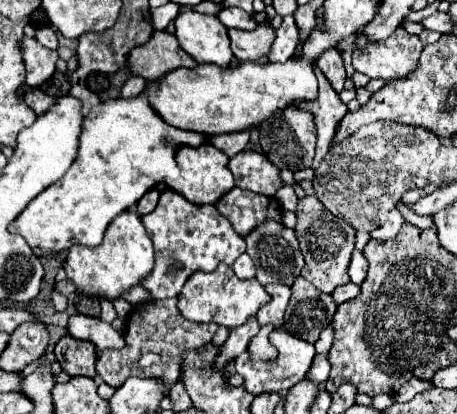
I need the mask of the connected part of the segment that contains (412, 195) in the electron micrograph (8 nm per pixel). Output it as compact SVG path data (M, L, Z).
M430 184L430 185L425 186L422 189L417 188L417 189L413 189L413 190L408 190L408 192L406 192L406 194L404 194L404 196L402 196L402 202L404 202L404 204L412 204L412 202L416 202L416 200L418 200L418 198L422 198L422 196L426 196L438 188L440 188L440 187Z

